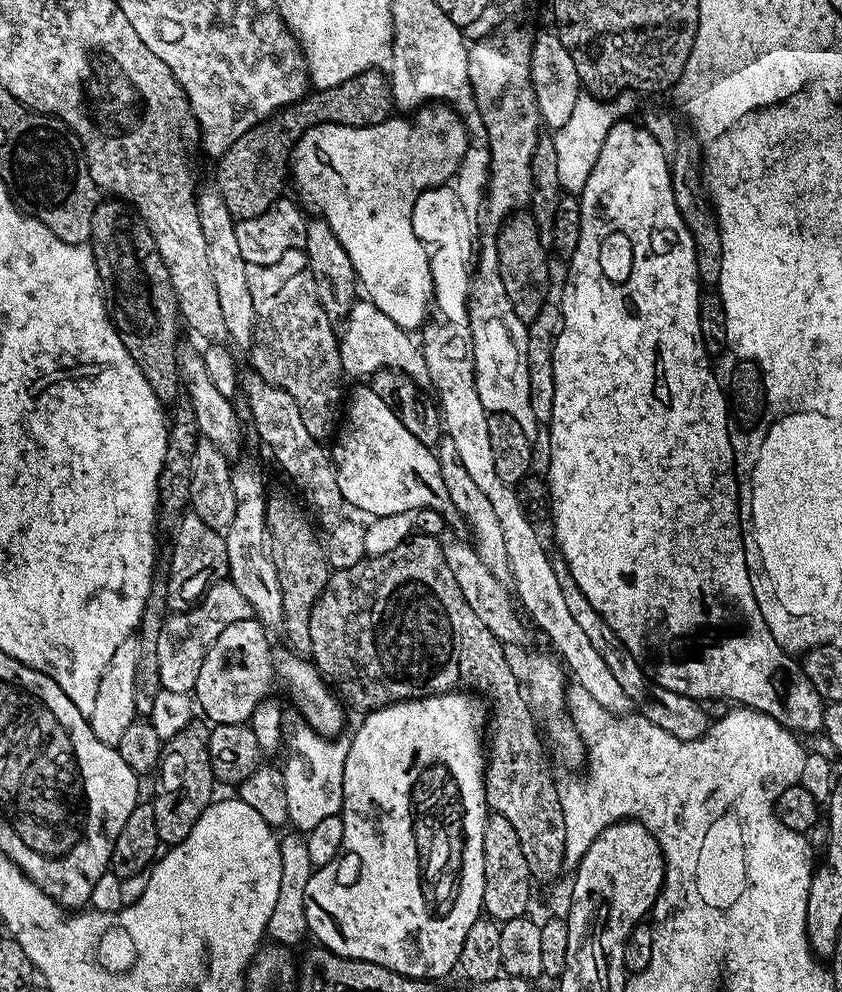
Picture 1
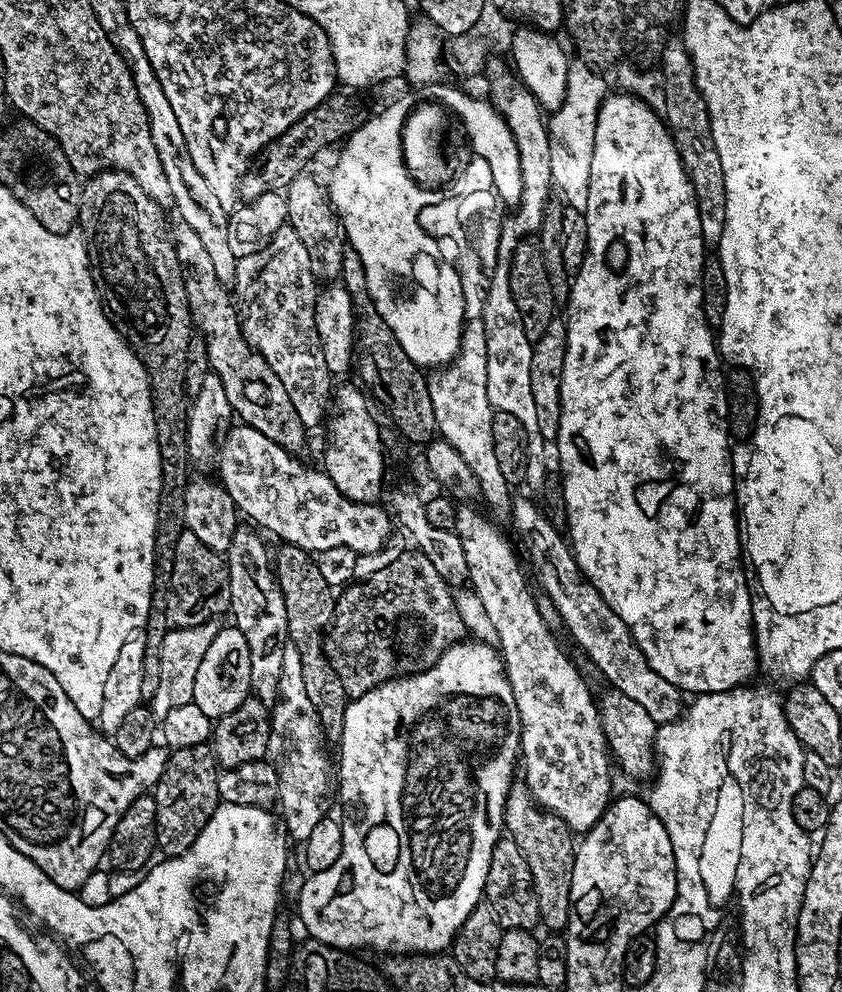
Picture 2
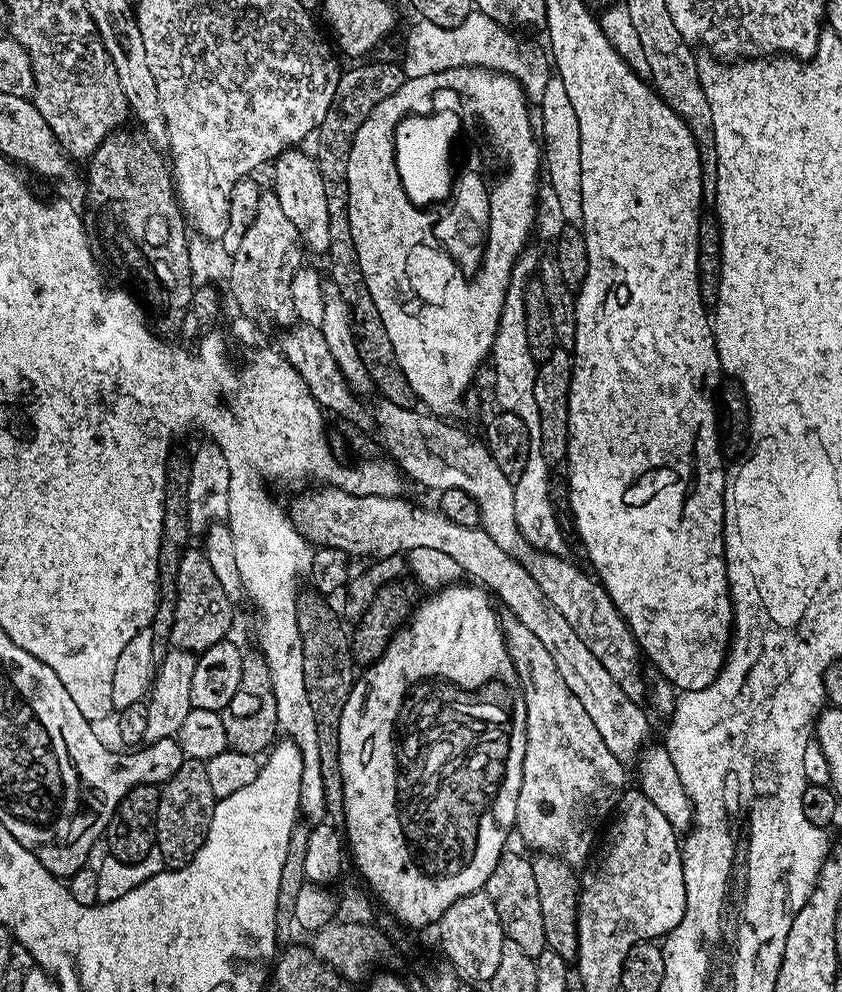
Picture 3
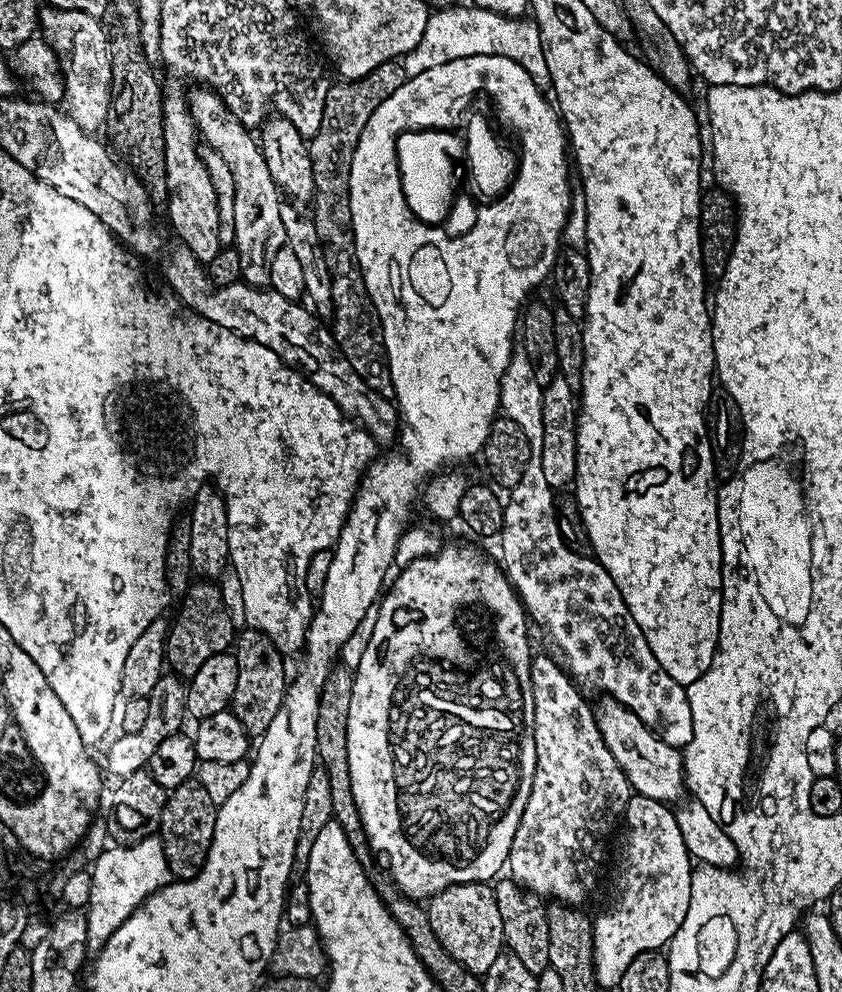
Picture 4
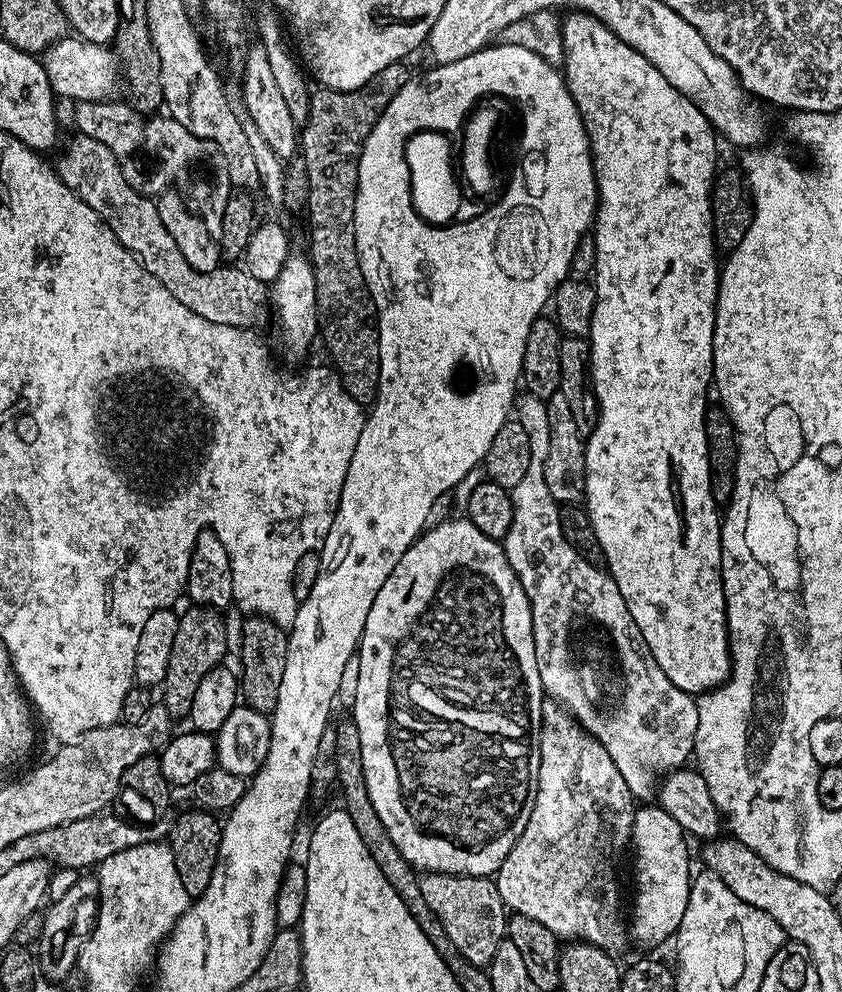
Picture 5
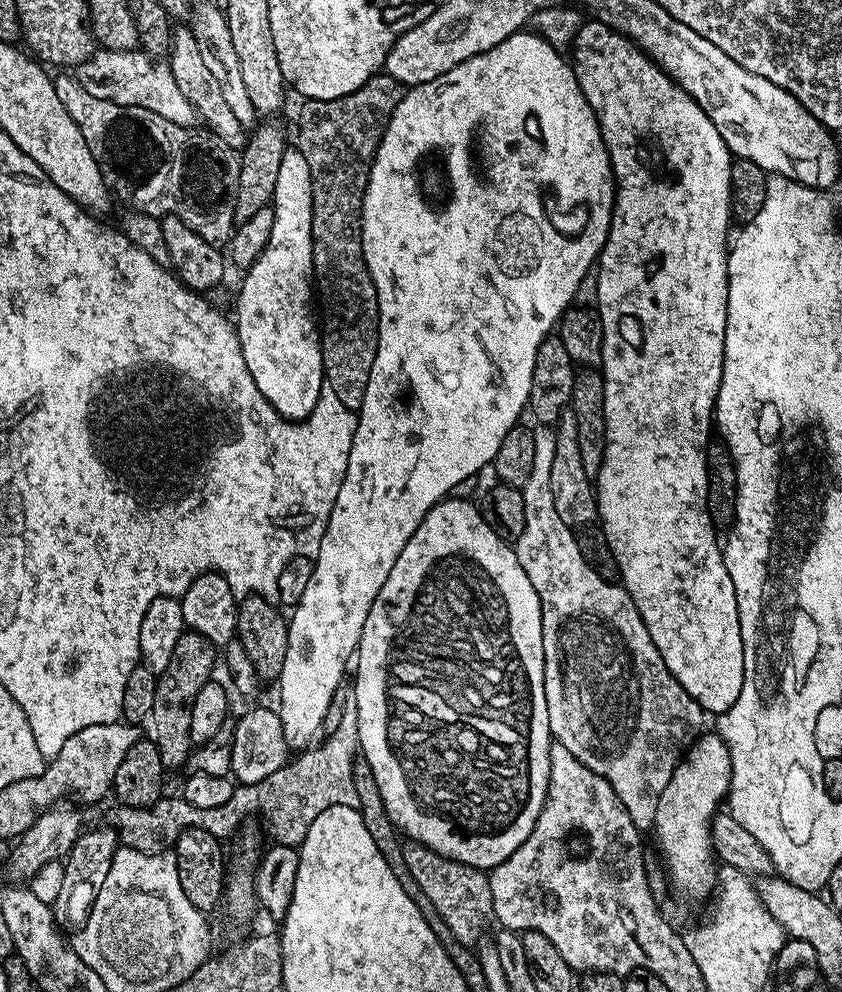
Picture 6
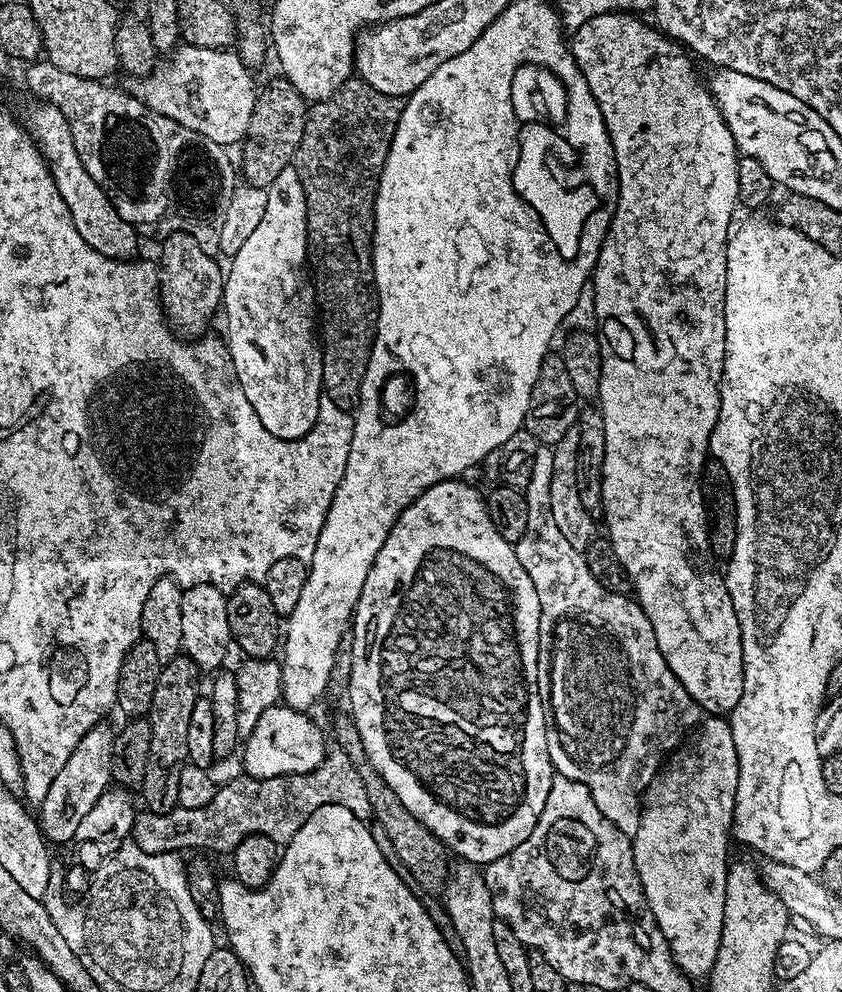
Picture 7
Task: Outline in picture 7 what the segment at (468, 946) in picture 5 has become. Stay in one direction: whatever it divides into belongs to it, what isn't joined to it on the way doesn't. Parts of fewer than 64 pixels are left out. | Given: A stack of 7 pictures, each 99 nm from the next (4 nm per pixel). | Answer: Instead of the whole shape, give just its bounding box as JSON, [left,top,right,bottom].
[332,714,450,894]

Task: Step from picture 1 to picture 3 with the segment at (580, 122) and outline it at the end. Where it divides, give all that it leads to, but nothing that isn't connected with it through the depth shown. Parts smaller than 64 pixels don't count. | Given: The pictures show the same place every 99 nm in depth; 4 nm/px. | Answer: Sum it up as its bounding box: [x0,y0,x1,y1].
[538,75,583,225]

